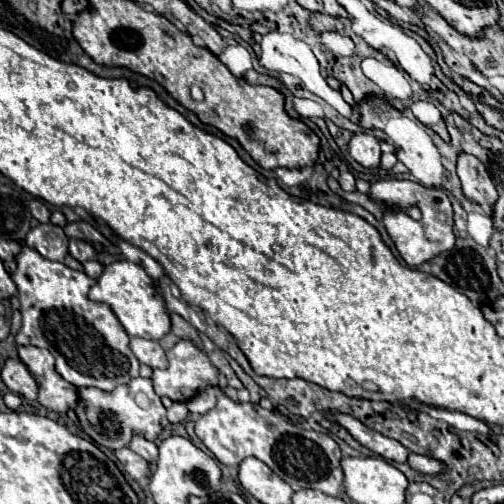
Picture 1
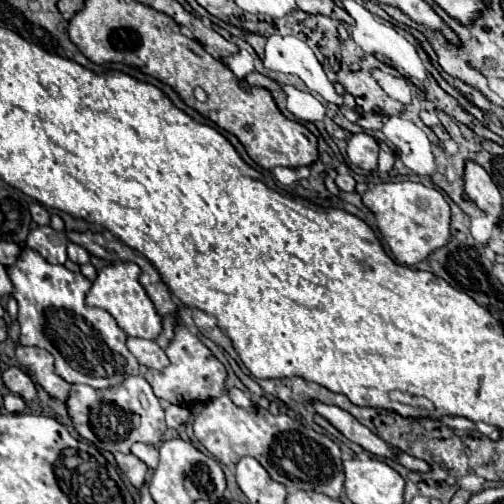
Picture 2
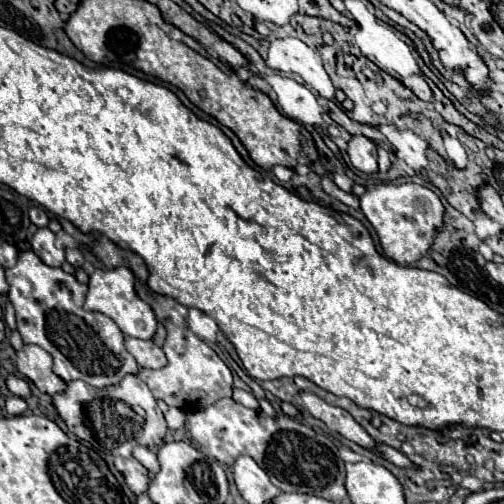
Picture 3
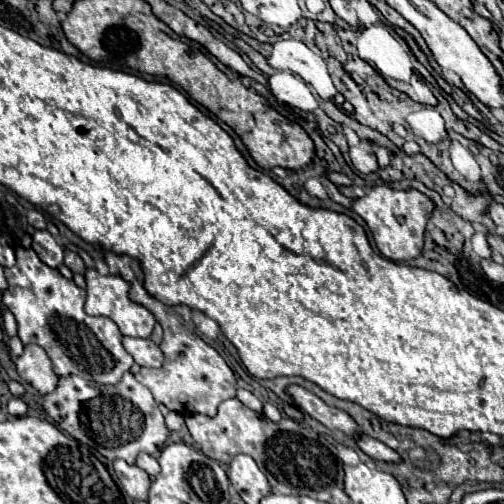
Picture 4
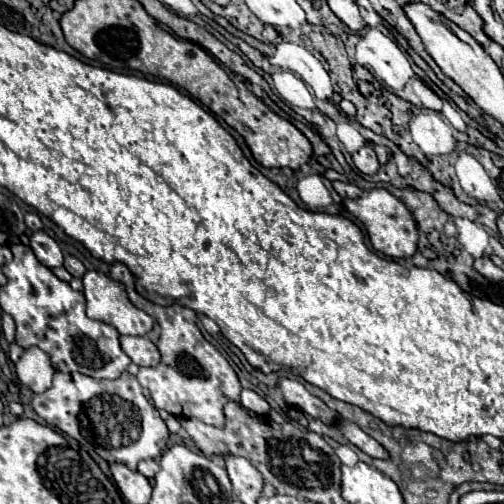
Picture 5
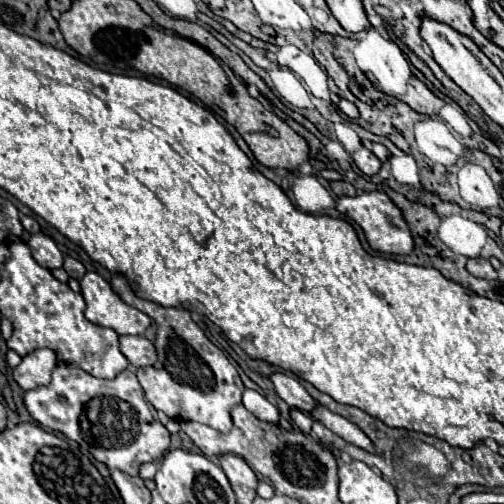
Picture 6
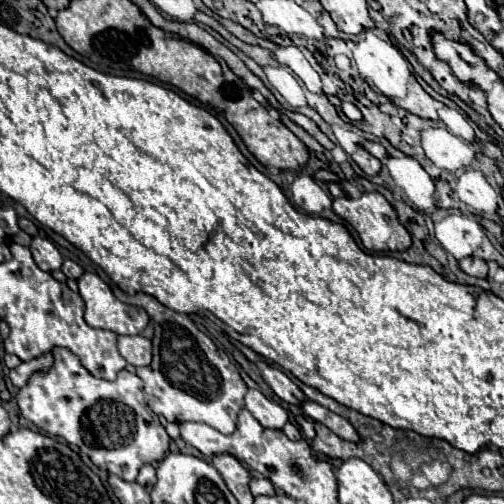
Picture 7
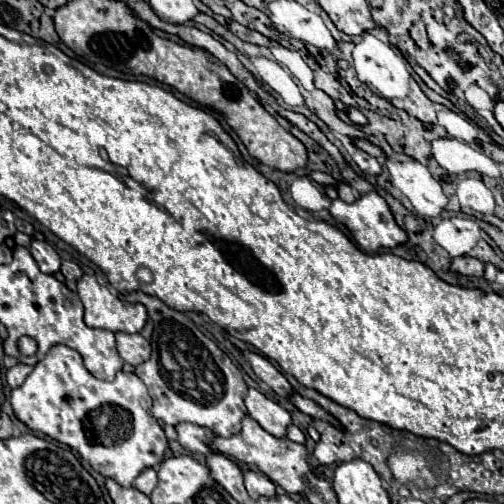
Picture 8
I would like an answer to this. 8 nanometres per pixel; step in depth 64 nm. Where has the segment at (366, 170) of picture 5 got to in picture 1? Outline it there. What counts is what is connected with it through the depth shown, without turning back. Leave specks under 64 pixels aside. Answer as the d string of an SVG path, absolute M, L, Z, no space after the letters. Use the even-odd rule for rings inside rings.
M354 134L348 142L348 152L364 168L376 168L380 164L380 140L372 134Z

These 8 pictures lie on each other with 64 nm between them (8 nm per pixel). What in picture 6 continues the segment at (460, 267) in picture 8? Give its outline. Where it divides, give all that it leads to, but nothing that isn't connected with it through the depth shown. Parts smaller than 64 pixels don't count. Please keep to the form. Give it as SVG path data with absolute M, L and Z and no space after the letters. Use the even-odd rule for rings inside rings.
M468 258L466 262L466 270L472 274L472 276L478 276L478 278L486 278L486 280L496 280L496 270L490 266L490 262L486 258Z

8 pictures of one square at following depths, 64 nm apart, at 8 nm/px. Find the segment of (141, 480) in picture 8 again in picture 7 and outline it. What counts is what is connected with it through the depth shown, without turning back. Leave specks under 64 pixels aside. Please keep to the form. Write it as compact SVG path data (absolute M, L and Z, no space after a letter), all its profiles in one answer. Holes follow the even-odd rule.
M150 464L142 466L142 468L140 468L140 474L138 474L138 478L136 478L136 482L142 484L142 486L154 484L154 482L156 482L156 470L154 470L154 466L150 466Z

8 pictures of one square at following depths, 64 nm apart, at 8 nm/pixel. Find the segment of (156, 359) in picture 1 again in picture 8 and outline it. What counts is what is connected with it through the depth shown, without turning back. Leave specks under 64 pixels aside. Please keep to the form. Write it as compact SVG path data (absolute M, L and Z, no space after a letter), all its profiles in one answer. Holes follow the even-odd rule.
M116 332L116 348L124 362L138 366L150 358L150 342L140 334Z

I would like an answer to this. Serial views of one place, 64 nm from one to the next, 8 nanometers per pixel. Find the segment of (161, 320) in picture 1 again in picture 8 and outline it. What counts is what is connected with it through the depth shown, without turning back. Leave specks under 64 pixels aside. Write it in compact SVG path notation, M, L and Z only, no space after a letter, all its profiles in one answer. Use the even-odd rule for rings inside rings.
M82 276L76 292L84 304L84 322L90 328L134 334L146 324L148 314L142 304L116 298L106 286L100 286L94 276Z

